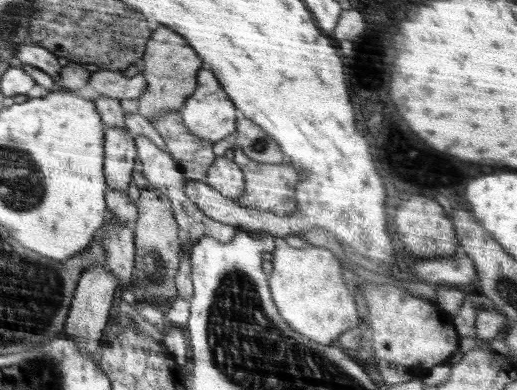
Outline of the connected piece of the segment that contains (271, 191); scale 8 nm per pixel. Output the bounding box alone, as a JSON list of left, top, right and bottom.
[233,146,302,217]

